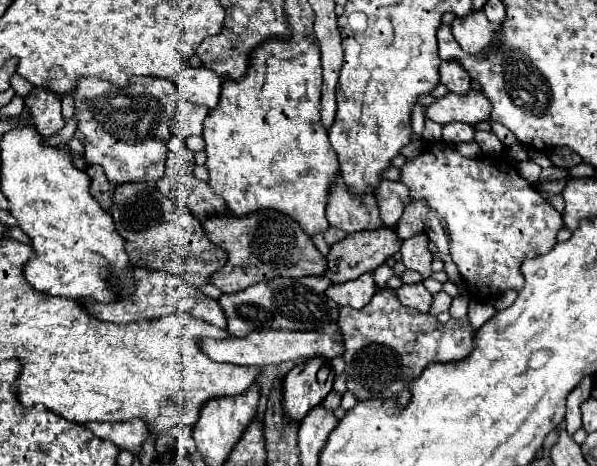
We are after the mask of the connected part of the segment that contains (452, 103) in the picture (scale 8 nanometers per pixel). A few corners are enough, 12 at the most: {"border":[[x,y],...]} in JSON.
{"border":[[471,89],[425,107],[435,123],[487,121],[489,99]]}

